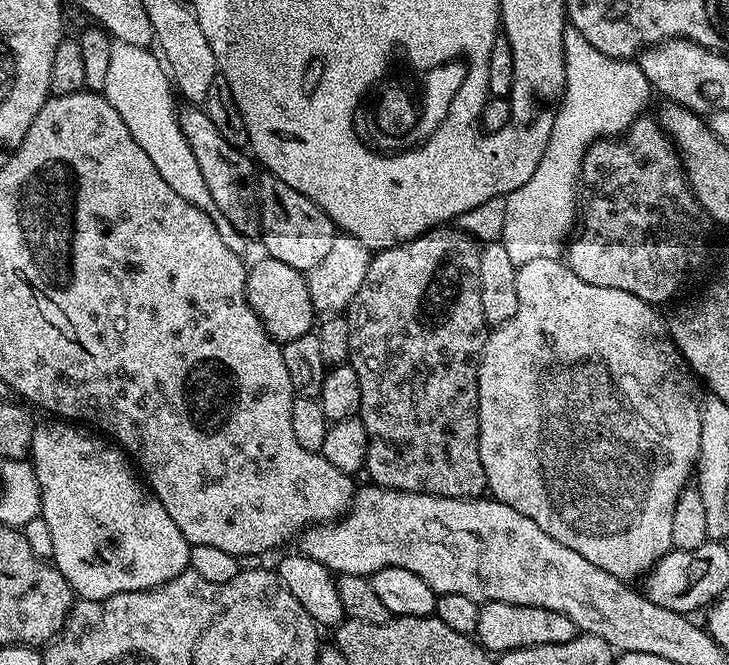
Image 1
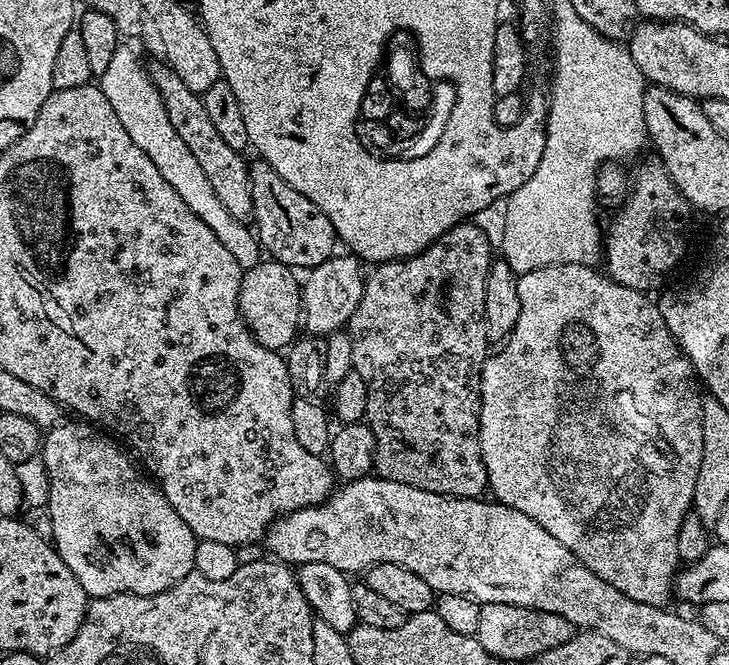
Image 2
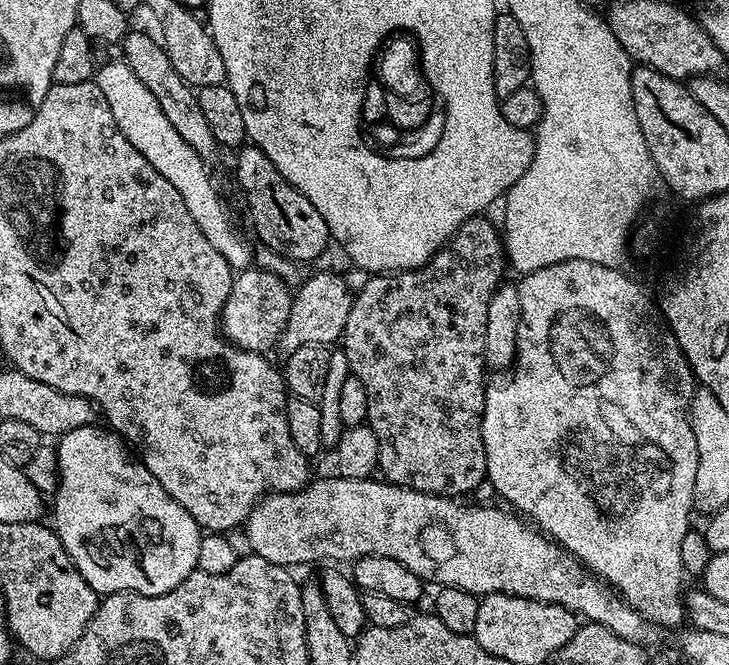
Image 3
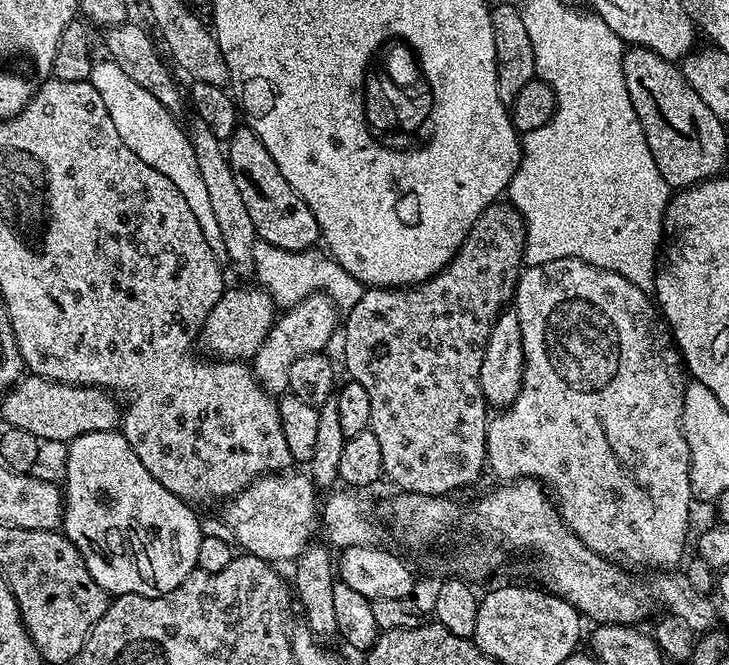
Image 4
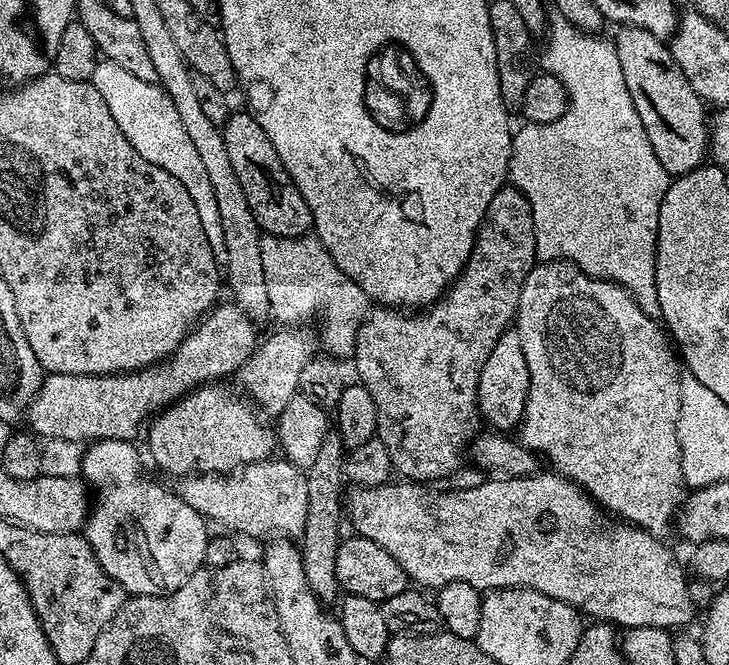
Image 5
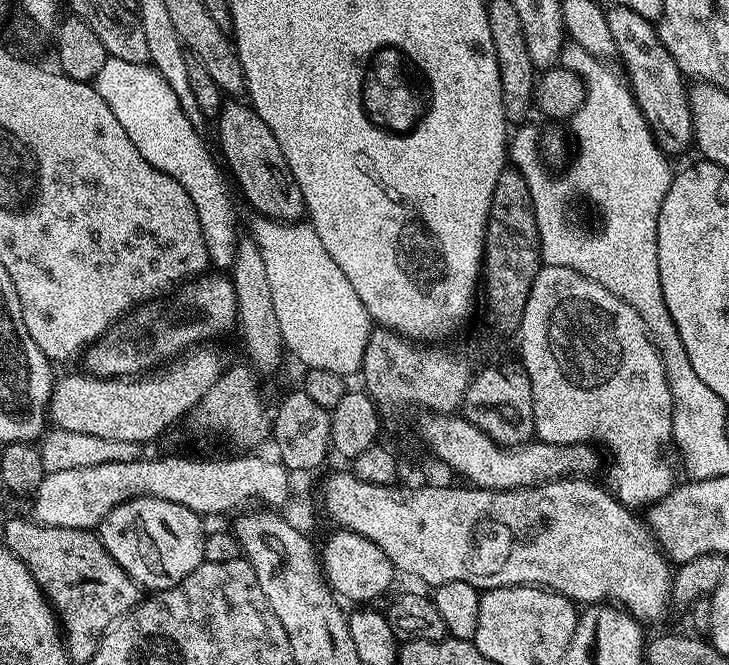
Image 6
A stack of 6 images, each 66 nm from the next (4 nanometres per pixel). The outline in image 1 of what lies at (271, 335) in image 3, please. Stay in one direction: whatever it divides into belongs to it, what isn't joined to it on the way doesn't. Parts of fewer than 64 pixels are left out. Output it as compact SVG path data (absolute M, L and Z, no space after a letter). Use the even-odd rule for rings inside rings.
M265 255L263 259L248 268L247 290L248 301L263 322L264 329L277 342L309 335L318 313L310 298L307 275L294 270L294 266L286 266L286 262L278 262L273 256Z

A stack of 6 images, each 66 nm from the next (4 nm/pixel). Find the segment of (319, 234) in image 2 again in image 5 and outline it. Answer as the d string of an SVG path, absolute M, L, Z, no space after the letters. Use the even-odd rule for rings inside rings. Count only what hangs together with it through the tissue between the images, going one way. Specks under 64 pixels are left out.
M247 110L233 111L222 131L230 166L242 186L242 194L246 194L246 202L250 202L250 210L260 223L261 229L269 236L307 237L313 231L310 206L306 206L298 186L294 186L286 166L282 166L282 158L278 158L274 142L266 138L266 132L262 130L262 126L258 126L252 113Z

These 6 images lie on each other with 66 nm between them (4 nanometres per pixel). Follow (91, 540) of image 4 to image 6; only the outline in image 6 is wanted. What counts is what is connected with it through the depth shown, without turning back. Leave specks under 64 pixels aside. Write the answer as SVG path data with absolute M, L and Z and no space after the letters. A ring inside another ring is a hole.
M138 496L122 501L98 525L98 535L113 562L144 590L172 588L205 563L201 517L178 502L160 497Z

